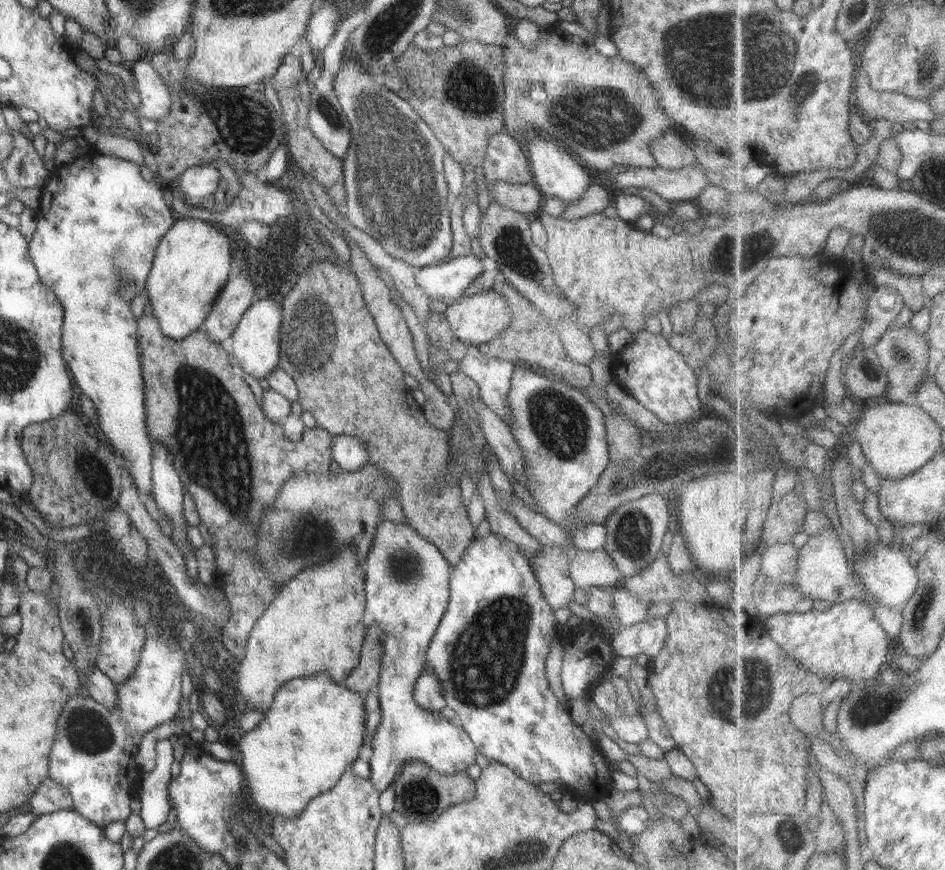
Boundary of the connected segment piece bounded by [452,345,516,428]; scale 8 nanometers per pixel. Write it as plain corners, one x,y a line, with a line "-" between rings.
470,345
466,356
462,356
460,362
452,367
464,372
478,384
482,402
511,428
509,418
512,414
508,404
508,391
516,366
513,361
486,357
478,350
479,345

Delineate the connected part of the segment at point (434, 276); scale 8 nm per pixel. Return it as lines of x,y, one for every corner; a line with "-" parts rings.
476,254
449,257
437,264
413,270
414,282
430,303
433,300
455,299
484,271
484,260

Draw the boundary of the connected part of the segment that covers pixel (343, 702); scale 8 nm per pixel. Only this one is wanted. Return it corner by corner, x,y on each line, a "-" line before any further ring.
318,672
284,683
276,693
264,719
255,729
240,736
236,748
240,752
240,768
244,774
247,800
258,814
270,819
274,814
294,818
302,814
306,804
314,797
332,790
346,767
359,758
359,751
366,746
365,695
352,692
346,684
336,684
330,672

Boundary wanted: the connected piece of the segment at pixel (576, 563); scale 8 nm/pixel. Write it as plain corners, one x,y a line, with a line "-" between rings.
575,549
569,562
569,576
575,588
597,586
613,589
624,579
604,550
588,552

